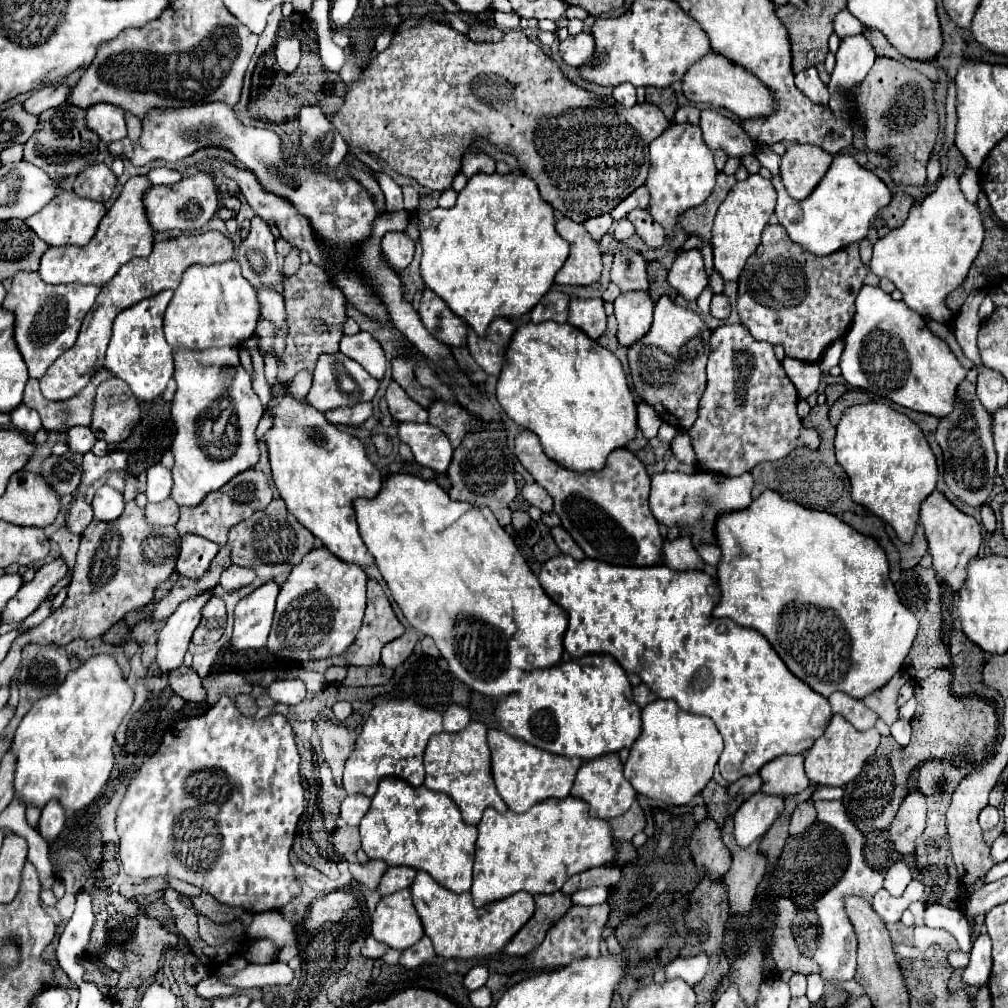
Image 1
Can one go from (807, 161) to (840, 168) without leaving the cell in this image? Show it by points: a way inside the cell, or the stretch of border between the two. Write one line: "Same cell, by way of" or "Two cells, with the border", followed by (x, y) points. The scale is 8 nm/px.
Two cells, with the border (812, 191), (814, 188), (817, 188), (820, 180), (822, 180), (828, 168), (830, 168), (833, 155)

